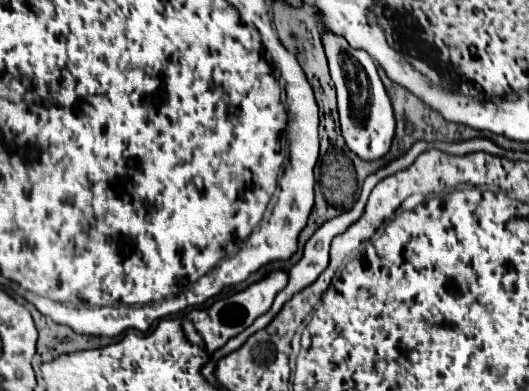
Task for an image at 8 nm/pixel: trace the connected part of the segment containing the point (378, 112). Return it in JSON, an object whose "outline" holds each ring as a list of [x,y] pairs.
{"outline":[[[324,32],[322,44],[328,56],[330,74],[338,94],[338,112],[340,126],[346,146],[362,160],[378,160],[388,154],[396,130],[396,120],[392,112],[390,98],[384,90],[384,84],[378,76],[374,60],[364,50],[354,50],[346,40],[334,36],[332,32]]]}

